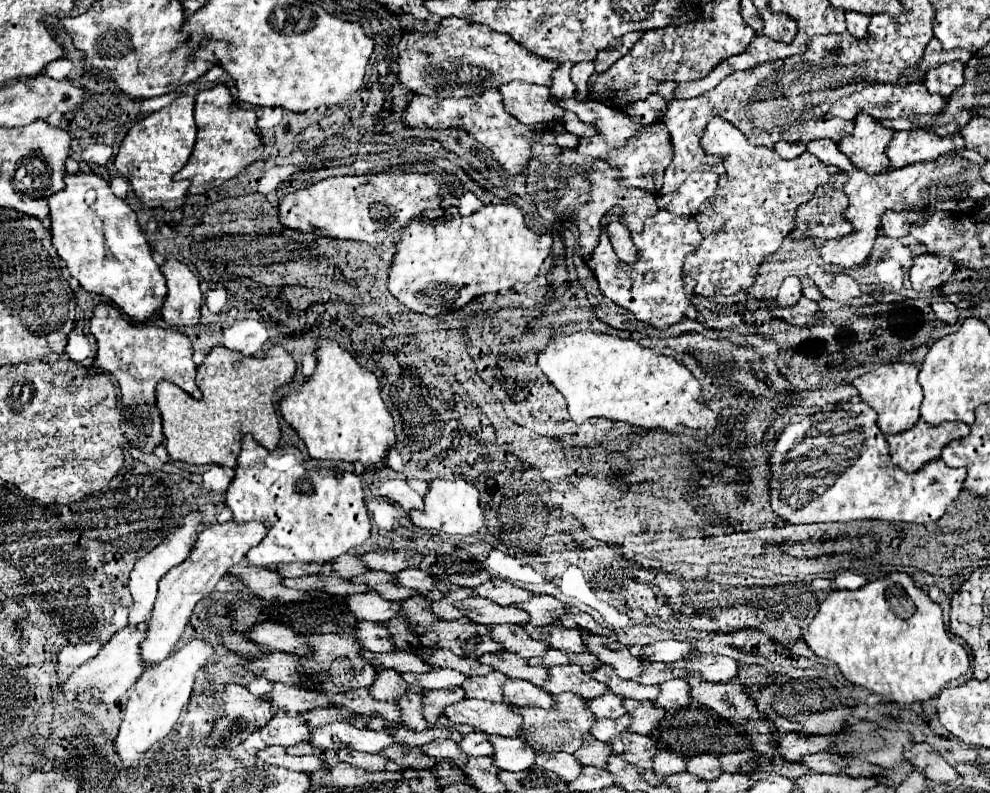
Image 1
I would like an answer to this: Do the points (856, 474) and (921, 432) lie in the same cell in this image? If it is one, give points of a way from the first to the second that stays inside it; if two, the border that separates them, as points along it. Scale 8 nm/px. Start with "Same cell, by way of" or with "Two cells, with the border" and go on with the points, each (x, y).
Two cells, with the border (885, 435), (885, 443), (888, 445), (892, 462), (895, 462), (902, 470), (908, 472), (920, 470), (928, 462), (941, 457)

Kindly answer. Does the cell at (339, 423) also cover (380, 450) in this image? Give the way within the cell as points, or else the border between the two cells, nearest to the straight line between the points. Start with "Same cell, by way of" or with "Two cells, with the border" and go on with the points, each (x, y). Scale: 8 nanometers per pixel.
Same cell, by way of (359, 434)

